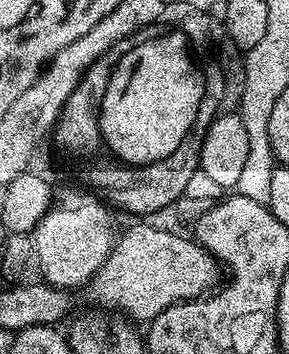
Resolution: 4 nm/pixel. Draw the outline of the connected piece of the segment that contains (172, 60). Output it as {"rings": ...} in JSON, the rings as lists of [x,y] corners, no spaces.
{"rings":[[[180,29],[172,31],[131,49],[111,73],[105,91],[100,92],[102,103],[98,113],[98,128],[101,138],[104,146],[122,164],[144,165],[171,157],[179,141],[183,141],[191,125],[195,124],[199,103],[203,100],[205,76],[189,52],[191,42],[188,36]]]}

